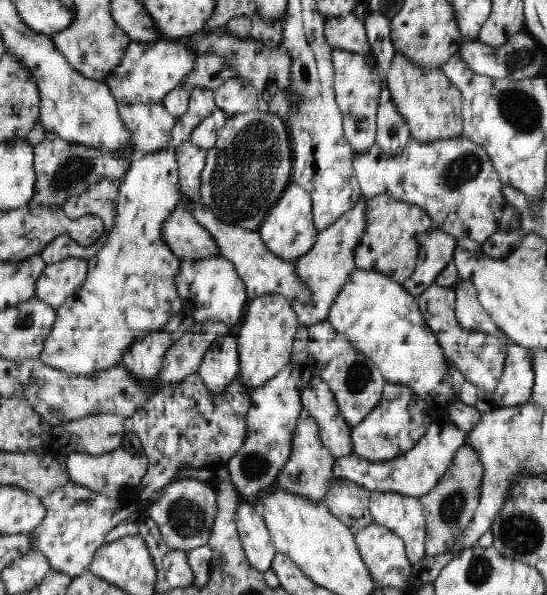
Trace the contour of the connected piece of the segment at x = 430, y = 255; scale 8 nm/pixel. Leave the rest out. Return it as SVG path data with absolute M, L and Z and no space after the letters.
M437 228L425 235L419 235L418 240L419 255L415 271L402 283L415 297L431 287L437 275L447 267L448 263L454 261L457 239Z

